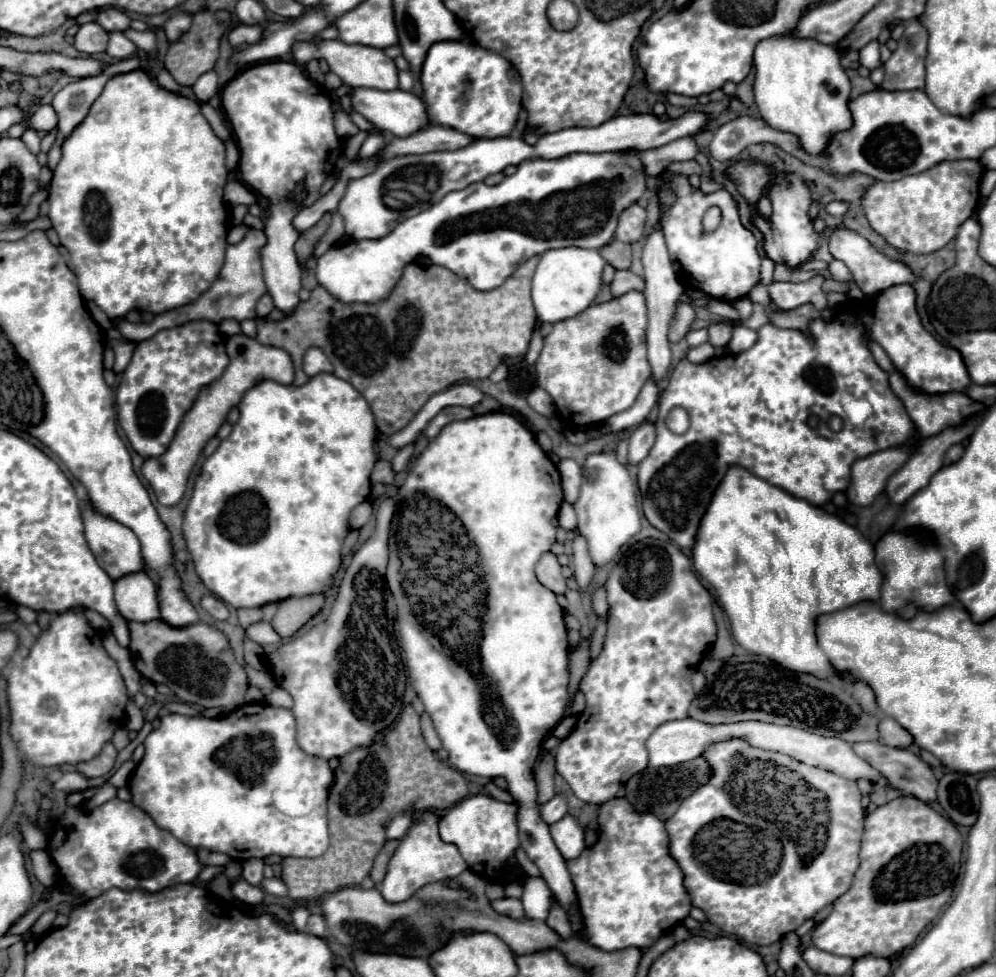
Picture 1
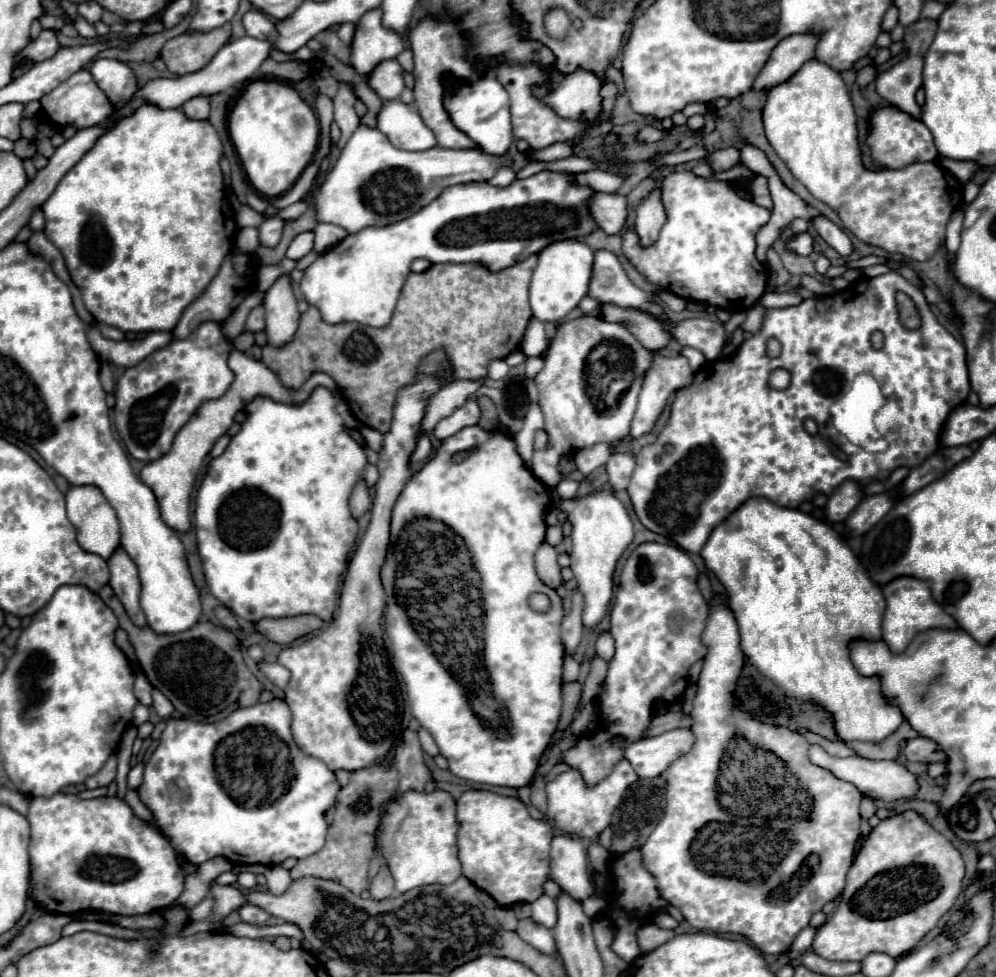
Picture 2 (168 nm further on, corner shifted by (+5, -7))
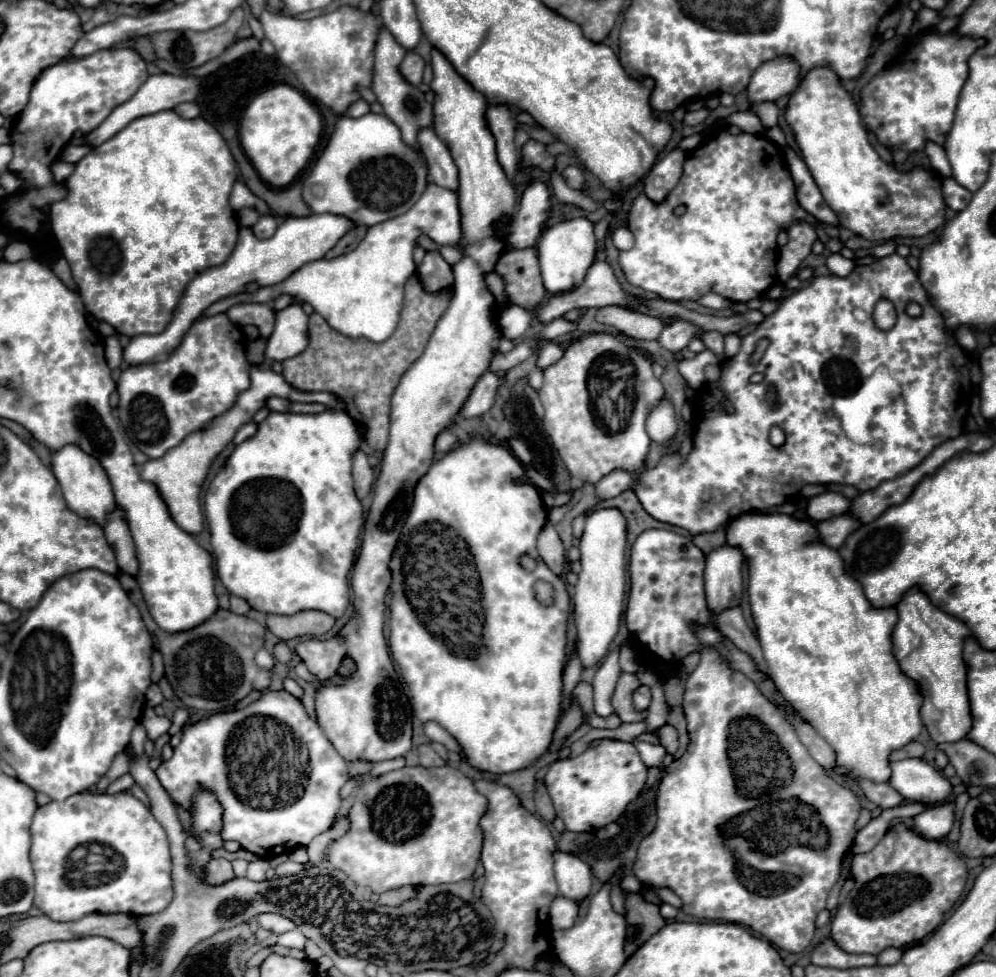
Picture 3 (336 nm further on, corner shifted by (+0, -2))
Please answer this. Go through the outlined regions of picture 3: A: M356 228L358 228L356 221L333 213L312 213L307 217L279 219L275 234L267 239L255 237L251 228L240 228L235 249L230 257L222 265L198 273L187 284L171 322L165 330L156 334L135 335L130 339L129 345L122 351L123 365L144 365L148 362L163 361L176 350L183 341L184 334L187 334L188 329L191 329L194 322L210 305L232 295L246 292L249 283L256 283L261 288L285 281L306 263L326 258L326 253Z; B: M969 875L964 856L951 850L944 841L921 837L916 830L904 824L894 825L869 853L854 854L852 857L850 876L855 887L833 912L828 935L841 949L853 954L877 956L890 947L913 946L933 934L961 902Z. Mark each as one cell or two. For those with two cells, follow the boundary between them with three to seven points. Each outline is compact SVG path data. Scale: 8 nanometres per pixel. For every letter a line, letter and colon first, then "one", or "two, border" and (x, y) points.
A: one
B: one

